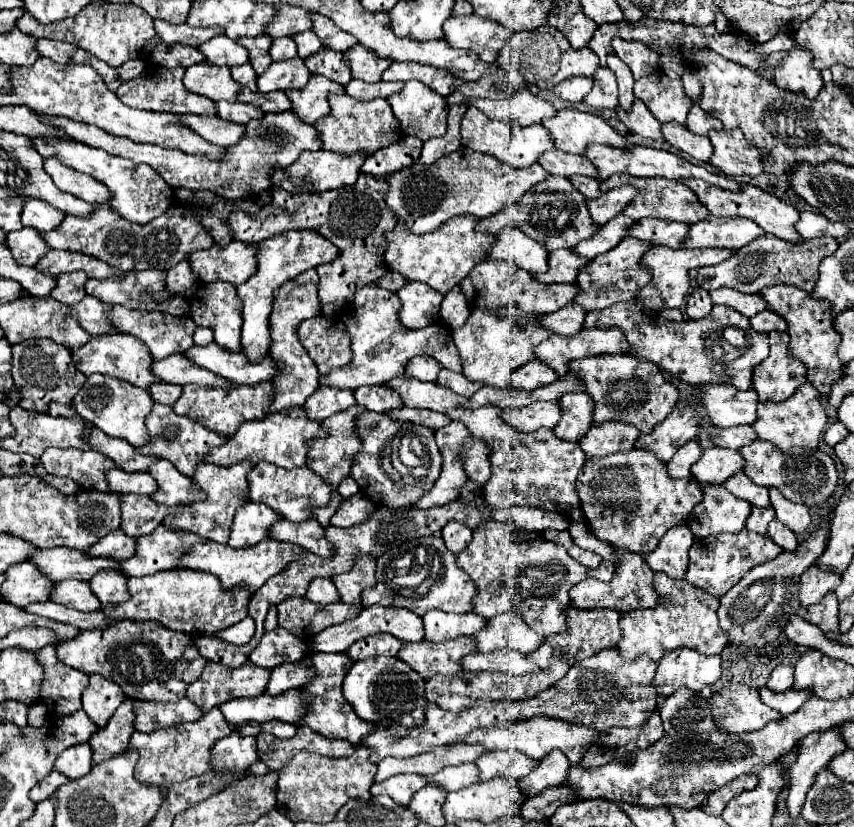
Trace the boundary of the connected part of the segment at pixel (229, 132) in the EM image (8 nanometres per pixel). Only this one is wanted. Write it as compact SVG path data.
M190 115L190 117L180 117L180 121L214 145L222 145L222 147L236 145L242 139L242 125L232 121L222 121L220 117Z

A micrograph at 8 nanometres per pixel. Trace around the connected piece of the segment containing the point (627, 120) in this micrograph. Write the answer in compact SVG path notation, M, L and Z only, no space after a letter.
M634 101L632 109L630 111L624 111L622 107L616 107L616 113L618 113L618 119L630 129L630 131L636 131L640 133L642 137L646 139L654 139L654 141L662 141L662 133L660 133L660 121L648 111L648 107L642 103L642 101Z

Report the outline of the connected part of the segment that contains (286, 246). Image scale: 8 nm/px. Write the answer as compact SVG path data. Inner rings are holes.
M298 229L298 231L286 231L274 237L268 237L260 241L260 251L258 251L258 271L242 285L238 285L238 297L244 303L242 309L242 347L248 355L250 361L262 359L268 349L270 349L270 327L268 327L268 317L272 311L272 301L274 301L274 289L278 289L282 283L298 277L300 273L332 263L338 257L338 247L334 247L330 241L326 241L320 233L314 233L310 229Z

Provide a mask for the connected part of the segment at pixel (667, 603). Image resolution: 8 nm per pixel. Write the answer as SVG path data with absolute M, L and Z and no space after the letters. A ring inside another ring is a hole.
M656 573L654 583L660 591L660 601L656 609L638 609L630 611L622 617L622 639L618 643L618 653L626 659L638 659L640 655L648 655L652 661L660 661L664 653L674 651L678 647L688 647L706 655L720 655L728 645L726 633L718 625L718 597L710 597L710 593L702 593L702 589L694 589L688 581L678 581L666 577L666 573Z

